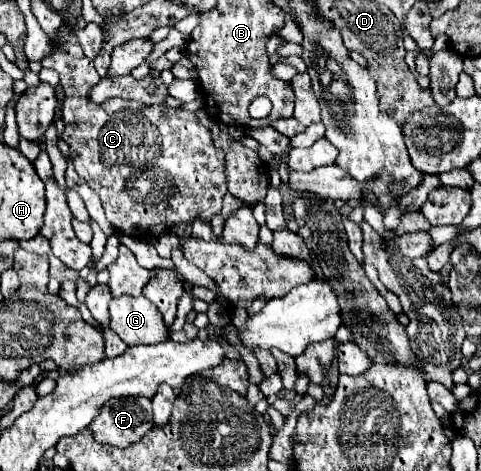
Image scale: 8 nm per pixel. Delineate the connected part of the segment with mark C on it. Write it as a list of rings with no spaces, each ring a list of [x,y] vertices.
[[[62,25],[54,43],[54,51],[50,57],[42,59],[42,65],[60,73],[60,85],[66,91],[62,107],[66,131],[62,133],[62,139],[70,145],[76,173],[84,177],[88,187],[100,195],[106,219],[116,231],[142,239],[154,239],[172,227],[194,223],[196,219],[210,223],[210,219],[220,213],[222,197],[226,195],[224,155],[212,145],[210,131],[198,123],[194,113],[184,109],[150,105],[148,111],[146,105],[124,99],[108,99],[102,105],[94,105],[88,99],[88,93],[100,81],[100,75],[96,73],[94,63],[84,55],[76,37],[72,37],[68,31],[70,27]]]

